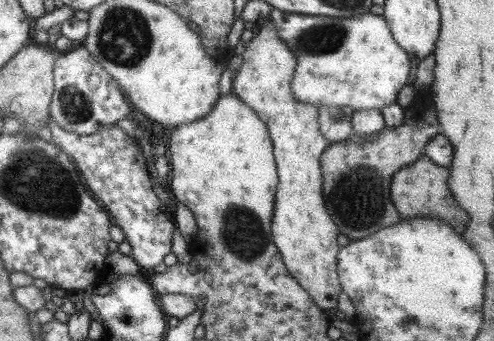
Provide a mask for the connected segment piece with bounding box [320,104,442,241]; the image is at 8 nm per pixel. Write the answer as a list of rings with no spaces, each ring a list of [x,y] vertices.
[[[410,104],[403,108],[403,122],[395,128],[384,126],[367,136],[351,134],[339,142],[329,143],[320,154],[322,198],[338,234],[354,241],[399,222],[390,201],[391,177],[399,168],[415,162],[423,154],[423,147],[441,132],[433,106]]]

